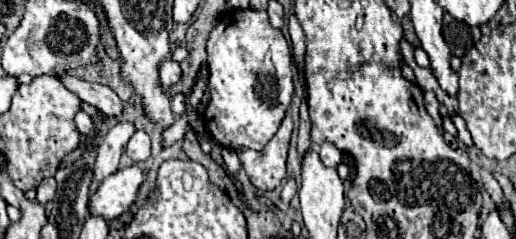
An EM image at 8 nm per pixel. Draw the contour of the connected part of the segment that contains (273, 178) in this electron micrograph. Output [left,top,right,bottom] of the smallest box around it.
[239,114,293,190]

